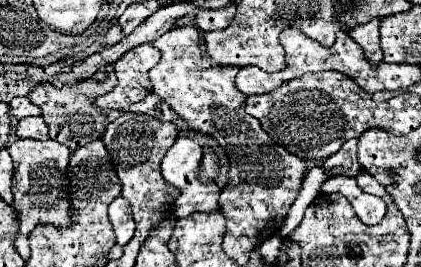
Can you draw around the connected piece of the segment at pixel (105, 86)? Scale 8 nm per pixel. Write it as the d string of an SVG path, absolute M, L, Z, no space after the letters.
M108 63L108 65L100 67L92 77L62 85L62 87L56 87L56 85L46 83L46 81L36 83L36 87L28 93L28 99L42 109L42 117L44 117L46 125L50 127L50 139L60 141L70 151L74 151L74 149L84 147L86 143L90 143L94 139L100 139L106 125L110 121L114 121L116 117L120 117L120 111L104 111L104 109L98 109L90 103L96 95L112 91L114 85L116 85L114 67Z

